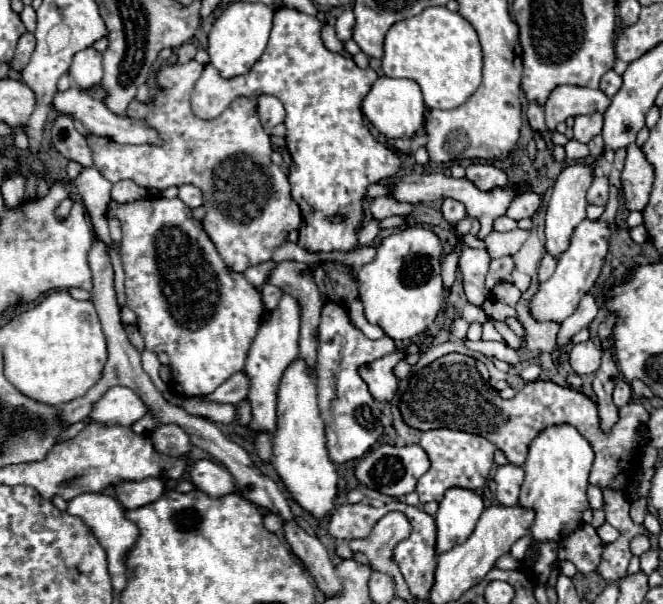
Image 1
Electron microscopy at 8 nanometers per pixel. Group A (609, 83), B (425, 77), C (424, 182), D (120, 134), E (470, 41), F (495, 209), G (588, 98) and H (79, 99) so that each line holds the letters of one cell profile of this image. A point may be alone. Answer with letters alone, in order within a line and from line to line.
A
B E
C F
D H
G

